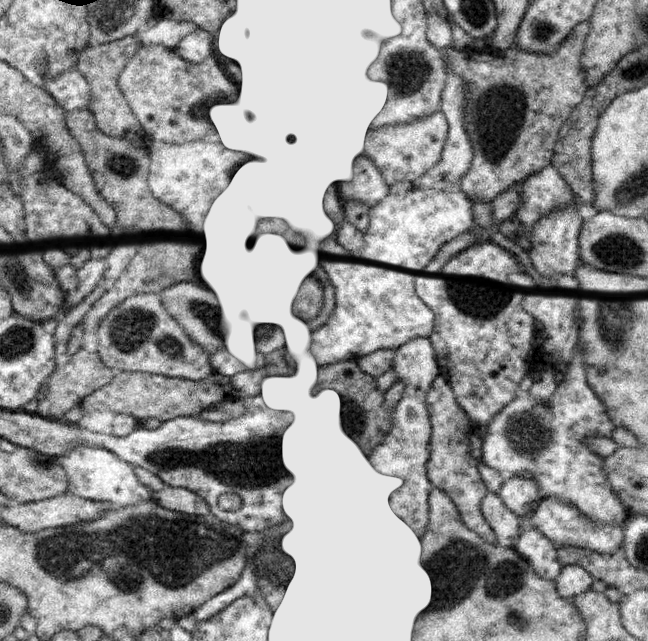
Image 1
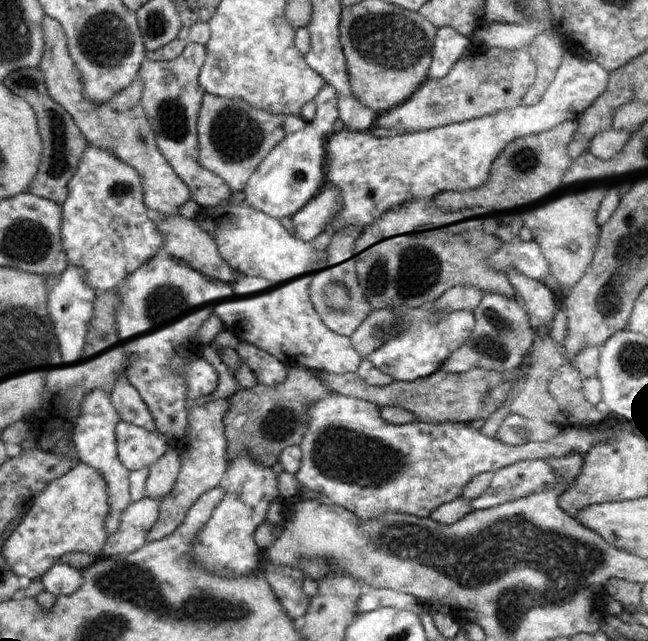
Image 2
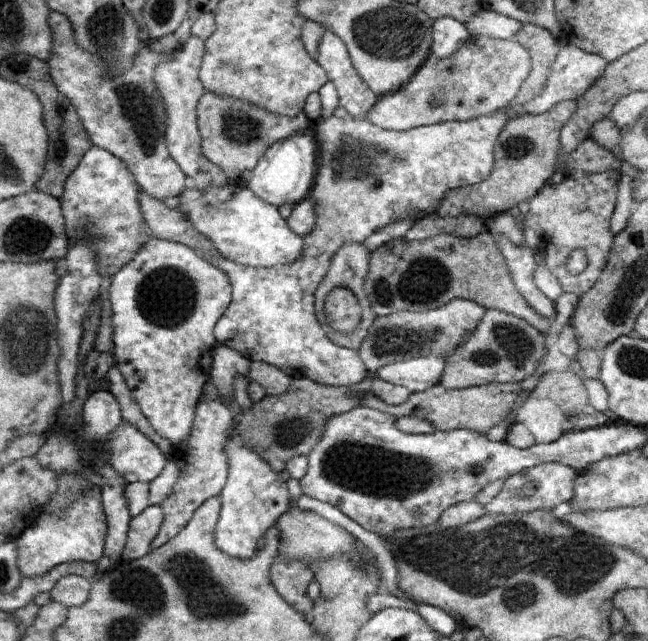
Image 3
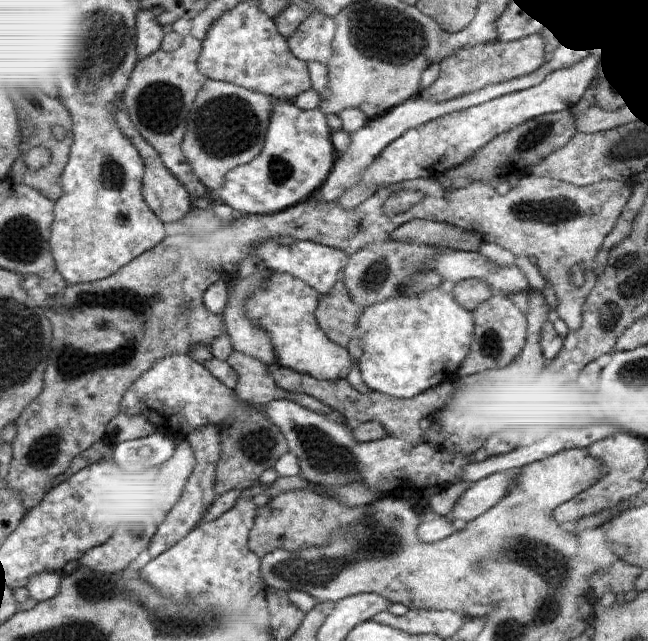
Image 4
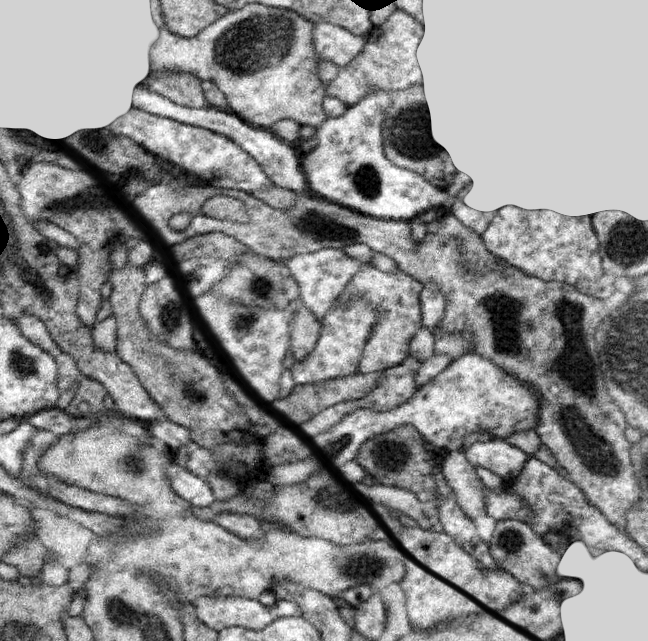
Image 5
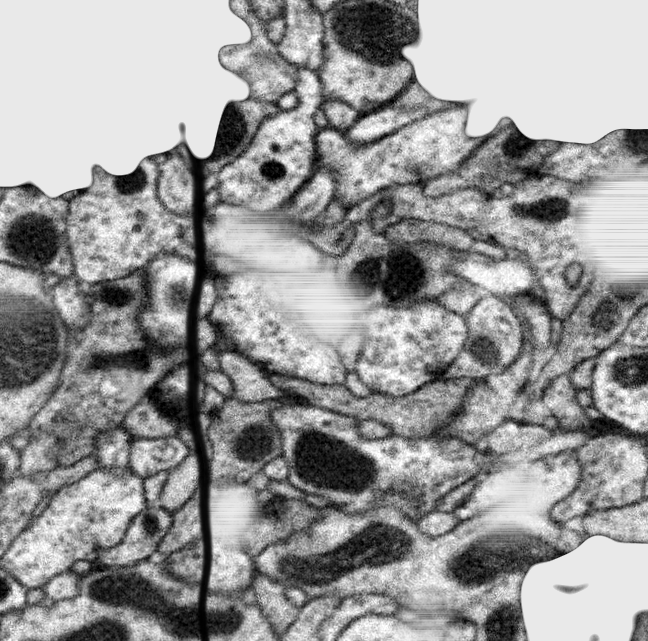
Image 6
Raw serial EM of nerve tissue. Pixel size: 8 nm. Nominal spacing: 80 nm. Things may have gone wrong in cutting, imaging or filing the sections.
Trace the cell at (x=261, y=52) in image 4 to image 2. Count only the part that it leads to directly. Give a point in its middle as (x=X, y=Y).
(x=252, y=56)

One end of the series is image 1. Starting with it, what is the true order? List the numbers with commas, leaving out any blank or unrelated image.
1, 3, 2, 6, 4, 5

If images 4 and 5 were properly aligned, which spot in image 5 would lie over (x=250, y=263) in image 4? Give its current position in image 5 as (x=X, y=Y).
(x=392, y=267)

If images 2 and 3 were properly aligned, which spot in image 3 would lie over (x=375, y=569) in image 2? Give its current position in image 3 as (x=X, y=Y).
(x=376, y=574)

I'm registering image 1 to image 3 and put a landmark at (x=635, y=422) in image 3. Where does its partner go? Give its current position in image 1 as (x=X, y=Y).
(x=13, y=410)

